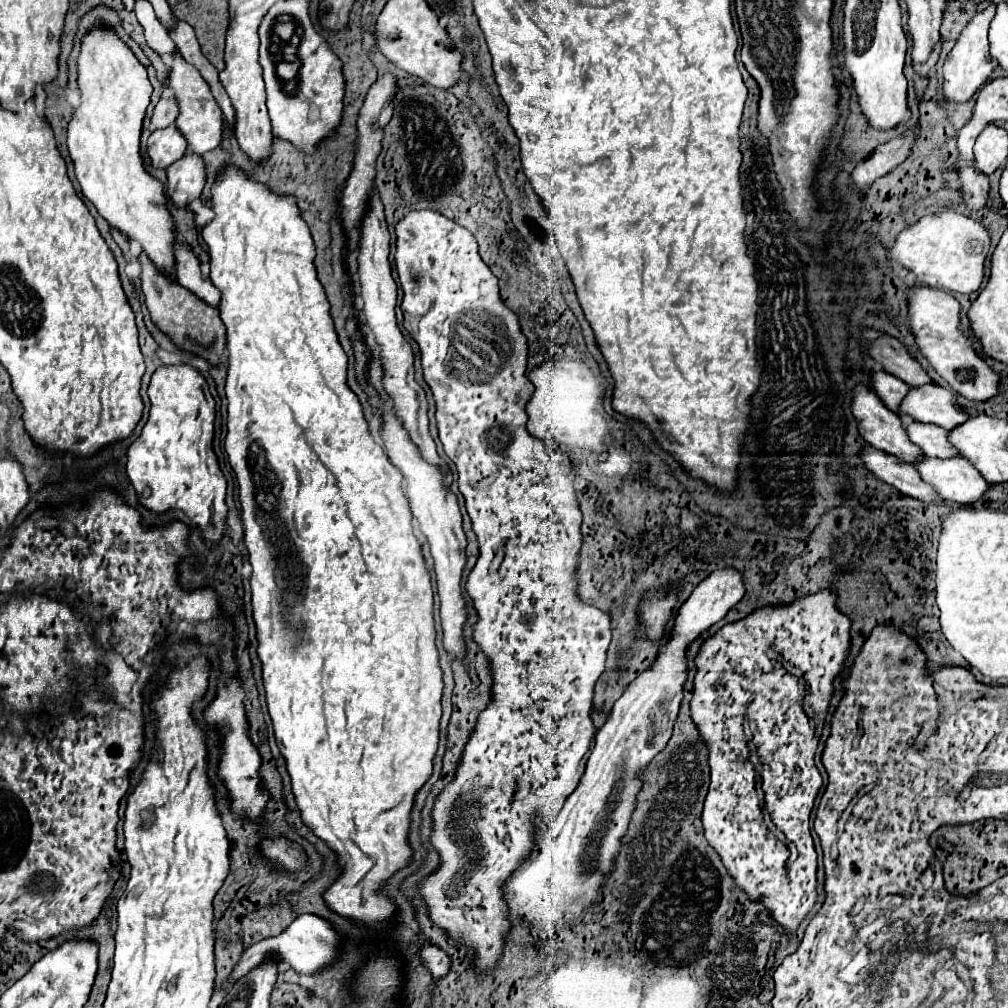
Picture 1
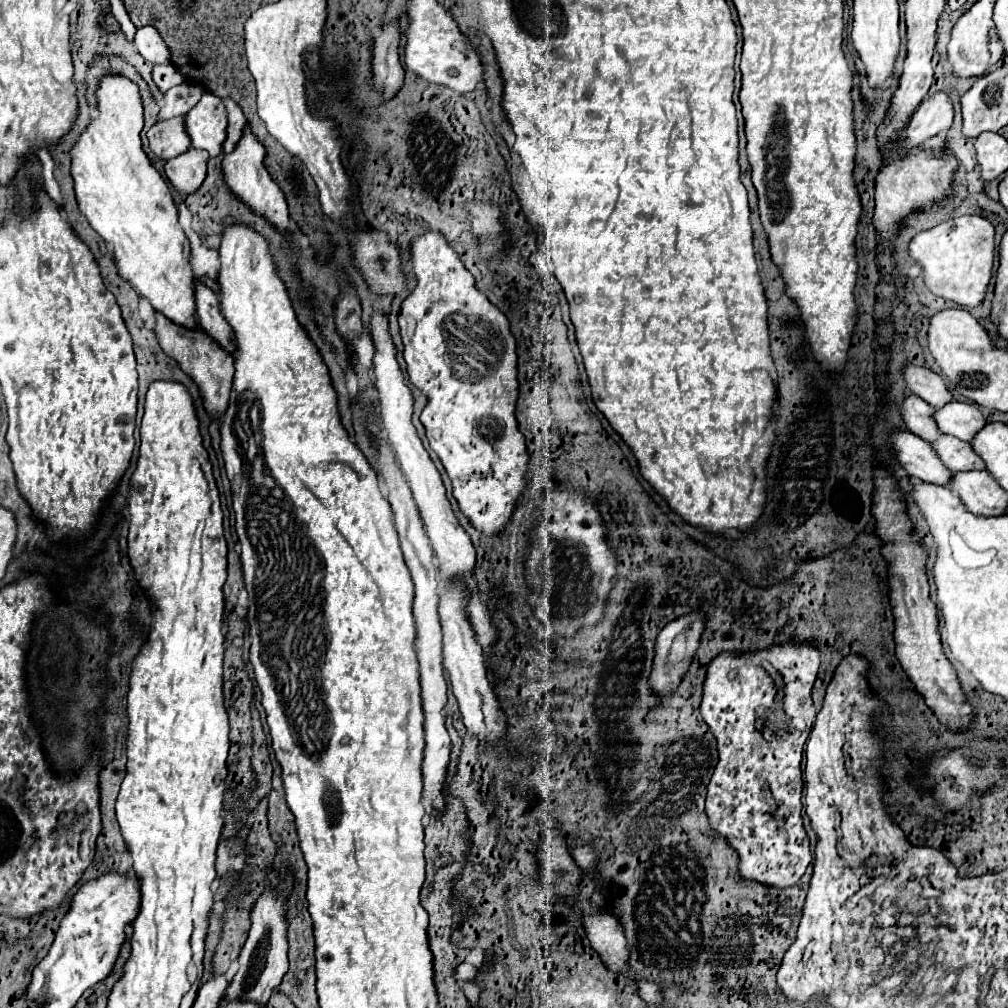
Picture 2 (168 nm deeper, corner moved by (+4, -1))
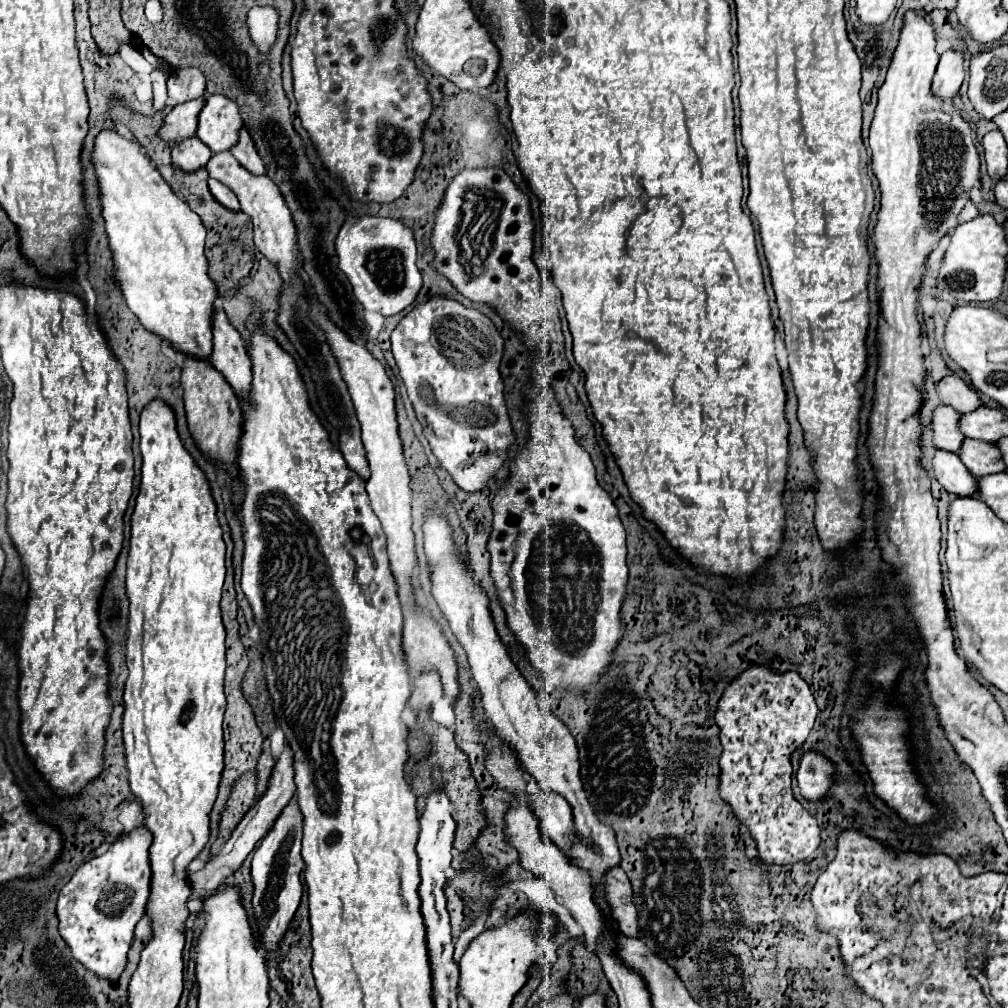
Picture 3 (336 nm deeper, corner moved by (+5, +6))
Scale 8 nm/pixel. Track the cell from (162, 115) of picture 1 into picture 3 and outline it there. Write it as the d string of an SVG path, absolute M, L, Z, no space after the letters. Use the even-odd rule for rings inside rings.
M176 68L168 78L168 98L172 104L182 104L200 98L204 88L204 74L198 68Z

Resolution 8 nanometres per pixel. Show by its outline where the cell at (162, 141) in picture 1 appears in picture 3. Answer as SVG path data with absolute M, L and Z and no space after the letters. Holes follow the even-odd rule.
M204 96L178 104L164 120L164 126L160 130L160 136L164 140L184 140L196 134L196 120L200 114L200 108L204 106Z

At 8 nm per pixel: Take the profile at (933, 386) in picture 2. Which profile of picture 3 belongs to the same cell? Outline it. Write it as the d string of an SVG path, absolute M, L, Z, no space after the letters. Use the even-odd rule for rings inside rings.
M946 376L940 380L938 392L942 396L942 402L958 412L972 412L982 404L980 396L962 378L956 376Z

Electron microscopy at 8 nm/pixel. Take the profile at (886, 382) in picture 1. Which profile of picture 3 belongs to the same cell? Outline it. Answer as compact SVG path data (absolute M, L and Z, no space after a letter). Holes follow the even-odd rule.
M938 406L934 410L934 418L932 418L932 428L934 428L934 444L940 450L946 452L960 452L960 444L964 442L964 434L960 432L960 426L956 424L956 420L960 420L960 412L956 412L950 406Z

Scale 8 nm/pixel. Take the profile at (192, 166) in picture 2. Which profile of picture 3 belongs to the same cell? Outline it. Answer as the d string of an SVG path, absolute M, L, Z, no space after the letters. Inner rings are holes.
M198 136L180 140L176 144L176 148L172 150L172 162L184 172L196 172L196 170L204 168L204 164L210 160L210 156L212 156L210 148Z

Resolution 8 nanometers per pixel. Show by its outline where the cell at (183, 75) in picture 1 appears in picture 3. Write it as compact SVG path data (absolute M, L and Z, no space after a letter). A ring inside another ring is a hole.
M208 96L200 112L196 136L208 144L212 152L224 152L236 146L242 118L236 104L224 96Z

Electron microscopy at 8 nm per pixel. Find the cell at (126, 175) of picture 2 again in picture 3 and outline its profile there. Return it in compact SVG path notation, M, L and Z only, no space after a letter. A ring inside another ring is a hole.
M104 130L96 136L96 142L94 142L94 166L96 166L96 176L98 176L98 182L100 182L100 190L102 190L102 214L104 214L104 220L106 220L106 234L108 234L108 240L110 240L110 248L114 252L114 278L116 282L120 284L122 292L124 292L124 298L130 306L130 310L138 316L140 324L152 332L154 336L158 336L160 340L168 342L168 346L184 356L192 356L196 360L210 360L210 354L212 354L212 318L214 318L214 302L218 298L218 286L216 282L208 276L208 260L204 256L204 238L206 238L206 230L202 226L202 220L198 218L198 214L194 214L188 204L184 204L184 200L180 200L172 188L164 182L164 178L160 176L160 172L152 166L152 162L140 152L140 144L136 142L130 142L126 138L122 138L116 130Z

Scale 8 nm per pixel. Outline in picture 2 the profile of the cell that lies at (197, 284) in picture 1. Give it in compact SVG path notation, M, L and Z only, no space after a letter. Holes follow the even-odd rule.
M195 279L195 305L197 305L199 327L203 327L203 331L207 331L221 347L225 347L231 353L233 351L233 345L231 345L233 331L219 311L217 295L213 293L213 289L203 285L199 279Z

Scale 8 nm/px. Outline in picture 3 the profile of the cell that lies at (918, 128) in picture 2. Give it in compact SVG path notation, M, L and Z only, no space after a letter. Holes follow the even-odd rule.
M946 50L940 58L938 70L932 82L932 94L940 100L948 102L956 96L964 80L964 52L960 50Z

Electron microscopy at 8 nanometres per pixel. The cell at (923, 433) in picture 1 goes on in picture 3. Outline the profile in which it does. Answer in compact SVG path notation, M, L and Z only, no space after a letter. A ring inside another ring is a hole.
M966 438L960 450L960 460L976 478L1004 472L1004 460L1000 456L1000 450L994 444L982 440Z

